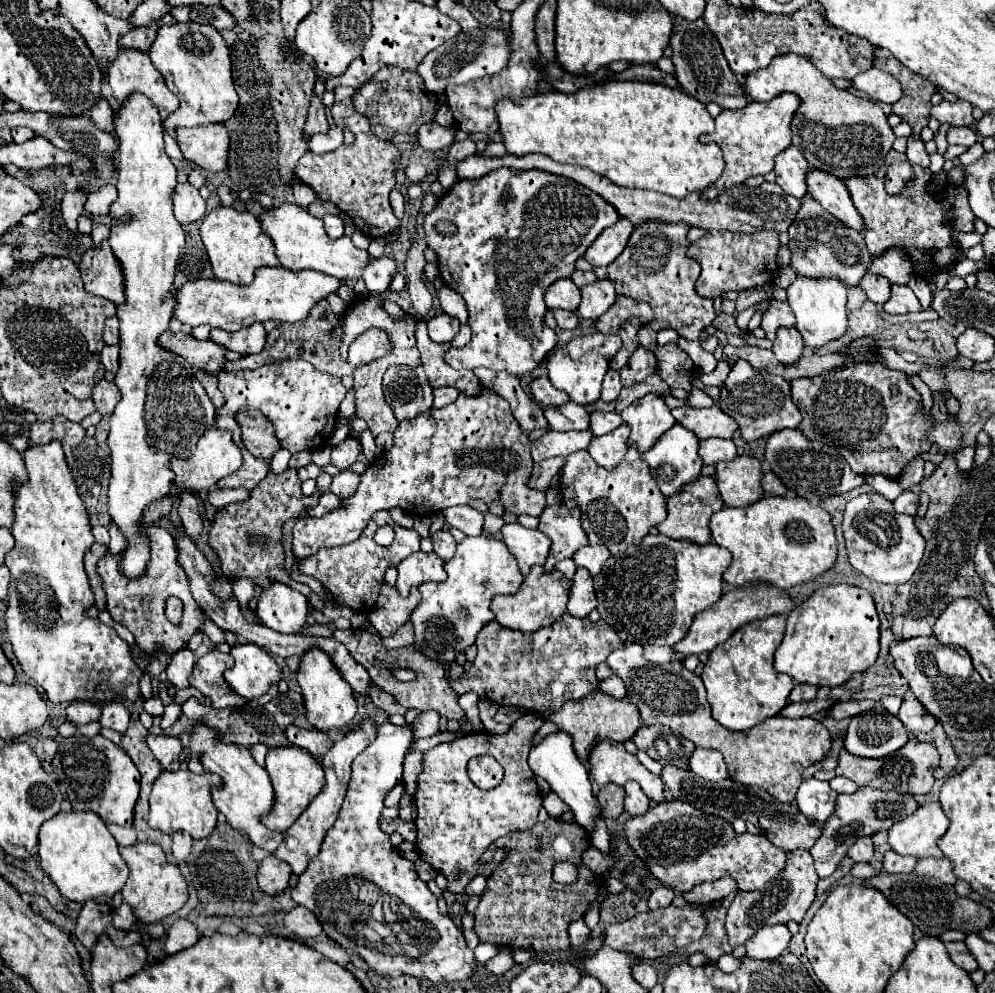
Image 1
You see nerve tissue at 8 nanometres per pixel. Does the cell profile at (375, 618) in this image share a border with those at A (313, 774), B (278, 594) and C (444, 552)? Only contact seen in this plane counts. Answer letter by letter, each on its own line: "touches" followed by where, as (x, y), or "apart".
A: apart
B: apart
C: apart

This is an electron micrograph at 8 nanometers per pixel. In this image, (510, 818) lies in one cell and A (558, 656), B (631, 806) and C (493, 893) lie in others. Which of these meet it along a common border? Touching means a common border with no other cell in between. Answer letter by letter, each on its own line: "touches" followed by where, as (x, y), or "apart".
A: touches (533, 712)
B: apart
C: touches (498, 838)

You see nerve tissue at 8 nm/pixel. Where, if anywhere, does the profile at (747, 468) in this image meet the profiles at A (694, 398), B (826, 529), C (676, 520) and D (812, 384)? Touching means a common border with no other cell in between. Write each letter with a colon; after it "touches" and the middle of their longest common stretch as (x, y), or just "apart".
A: apart
B: touches (745, 506)
C: touches (718, 491)
D: apart

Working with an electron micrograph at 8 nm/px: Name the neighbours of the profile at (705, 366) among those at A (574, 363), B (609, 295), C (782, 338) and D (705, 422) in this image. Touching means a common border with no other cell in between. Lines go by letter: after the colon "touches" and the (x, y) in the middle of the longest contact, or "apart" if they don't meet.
A: apart
B: apart
C: apart
D: apart

